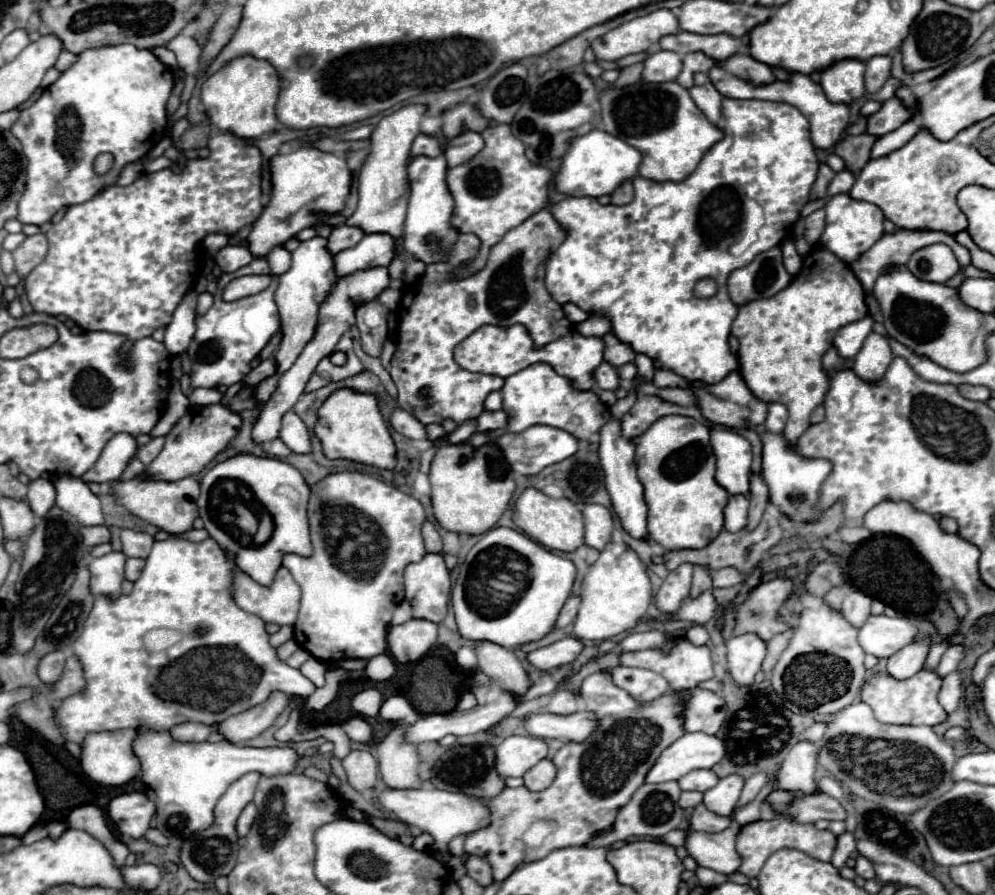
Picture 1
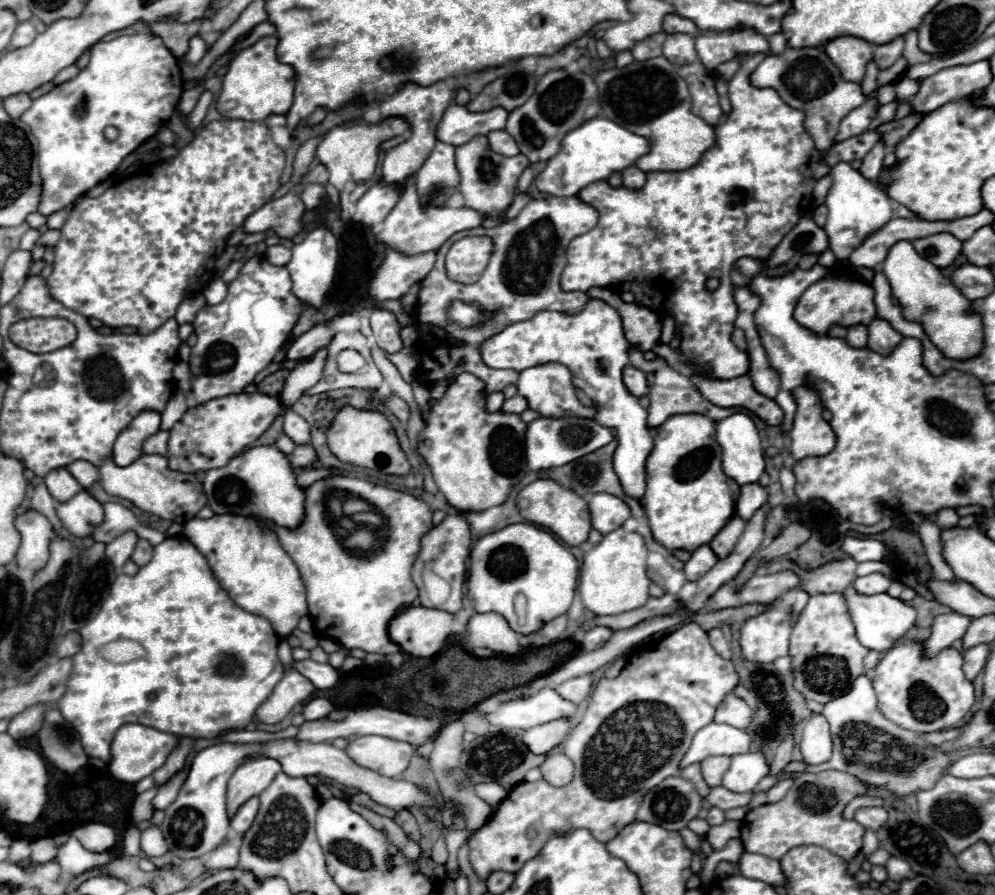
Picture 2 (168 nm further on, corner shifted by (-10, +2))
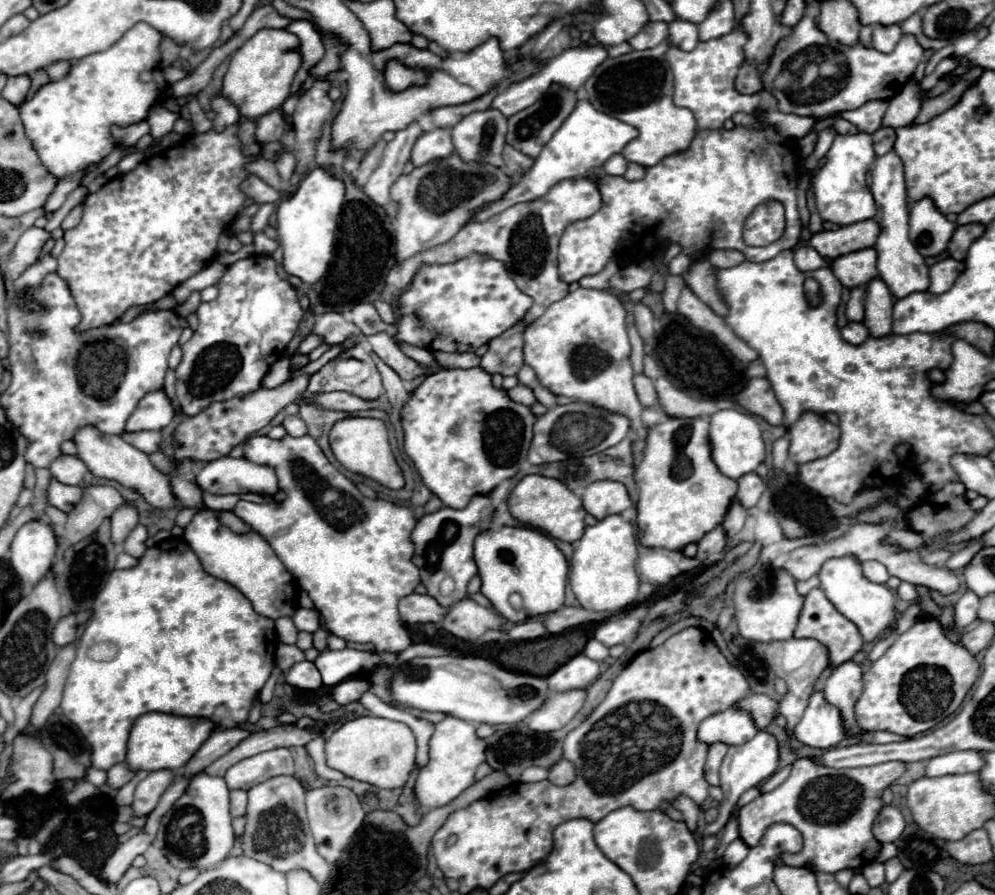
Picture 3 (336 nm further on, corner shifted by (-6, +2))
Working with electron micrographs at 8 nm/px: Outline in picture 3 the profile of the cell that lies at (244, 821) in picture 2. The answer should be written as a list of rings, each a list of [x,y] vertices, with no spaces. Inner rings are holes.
[[[231,790],[231,816],[243,816],[247,810],[247,792],[245,790]]]

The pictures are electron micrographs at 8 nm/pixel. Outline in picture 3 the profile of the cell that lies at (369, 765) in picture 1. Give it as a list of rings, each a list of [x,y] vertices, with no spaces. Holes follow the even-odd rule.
[[[359,716],[341,724],[325,742],[327,766],[343,772],[349,778],[367,782],[377,788],[403,788],[415,766],[417,742],[407,724],[379,716]]]

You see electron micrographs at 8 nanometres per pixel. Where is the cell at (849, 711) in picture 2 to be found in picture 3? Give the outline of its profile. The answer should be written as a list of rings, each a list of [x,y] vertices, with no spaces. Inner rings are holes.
[[[847,660],[845,664],[839,664],[837,668],[833,668],[825,680],[825,688],[823,688],[825,698],[829,704],[841,710],[847,734],[861,732],[853,714],[855,702],[861,696],[861,688],[863,688],[861,666],[853,660]]]

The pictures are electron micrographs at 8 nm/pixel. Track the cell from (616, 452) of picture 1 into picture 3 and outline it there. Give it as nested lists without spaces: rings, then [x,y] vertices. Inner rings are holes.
[[[577,288],[575,292],[569,292],[525,328],[523,340],[525,364],[535,370],[541,386],[557,396],[569,398],[571,394],[573,400],[583,400],[609,412],[625,414],[639,436],[639,440],[633,440],[633,454],[641,454],[647,428],[641,422],[643,406],[633,388],[635,372],[629,360],[631,344],[627,336],[627,310],[611,290]]]

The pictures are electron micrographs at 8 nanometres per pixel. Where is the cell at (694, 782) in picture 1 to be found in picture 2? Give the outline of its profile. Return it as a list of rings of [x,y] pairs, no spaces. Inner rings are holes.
[[[711,756],[709,760],[701,762],[701,774],[707,786],[719,786],[725,772],[729,770],[729,758],[727,756]]]

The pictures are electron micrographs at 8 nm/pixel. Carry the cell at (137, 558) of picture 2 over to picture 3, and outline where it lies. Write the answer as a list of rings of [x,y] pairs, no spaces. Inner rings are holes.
[[[137,524],[135,528],[133,528],[133,532],[127,536],[127,540],[125,540],[125,552],[127,554],[131,554],[131,556],[135,556],[135,558],[141,558],[143,556],[143,552],[145,552],[145,540],[147,540],[147,528],[143,526],[143,524]]]

